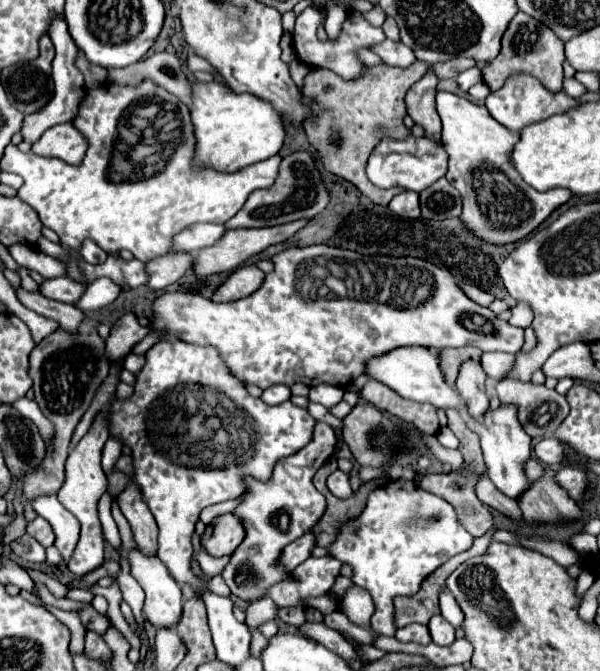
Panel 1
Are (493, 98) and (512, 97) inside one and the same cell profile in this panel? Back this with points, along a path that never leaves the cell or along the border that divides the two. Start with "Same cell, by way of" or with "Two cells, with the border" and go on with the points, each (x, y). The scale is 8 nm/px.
Same cell, by way of (500, 109), (507, 114)

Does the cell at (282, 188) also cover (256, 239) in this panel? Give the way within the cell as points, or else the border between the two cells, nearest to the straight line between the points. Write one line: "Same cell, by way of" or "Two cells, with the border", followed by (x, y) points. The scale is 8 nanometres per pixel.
Two cells, with the border (226, 230), (235, 230), (242, 228), (269, 228), (289, 224), (290, 222), (296, 220), (307, 219)

